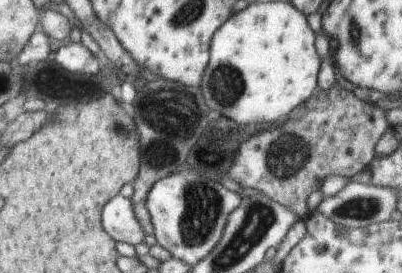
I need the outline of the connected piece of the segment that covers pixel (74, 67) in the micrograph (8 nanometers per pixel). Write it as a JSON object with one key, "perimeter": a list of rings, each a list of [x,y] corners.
{"perimeter":[[[81,42],[62,46],[57,51],[56,60],[65,70],[79,74],[97,74],[103,68],[100,58]]]}

